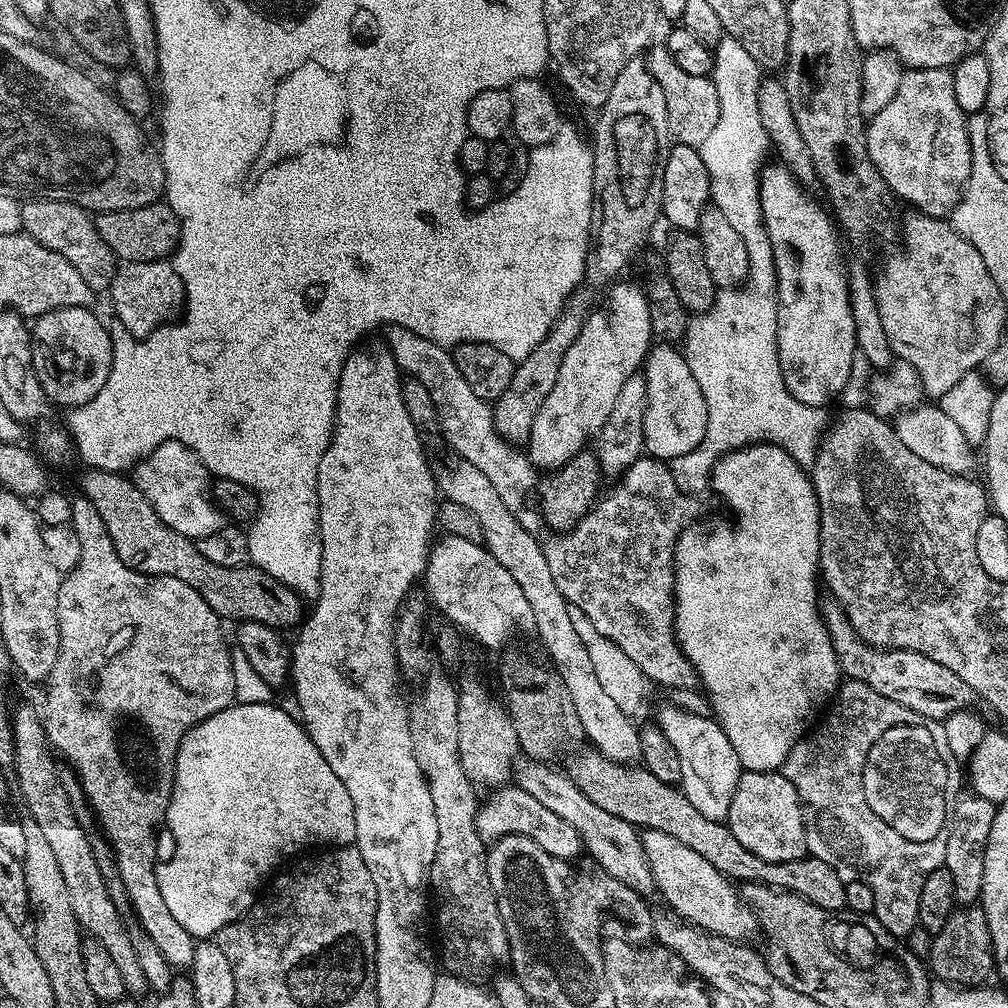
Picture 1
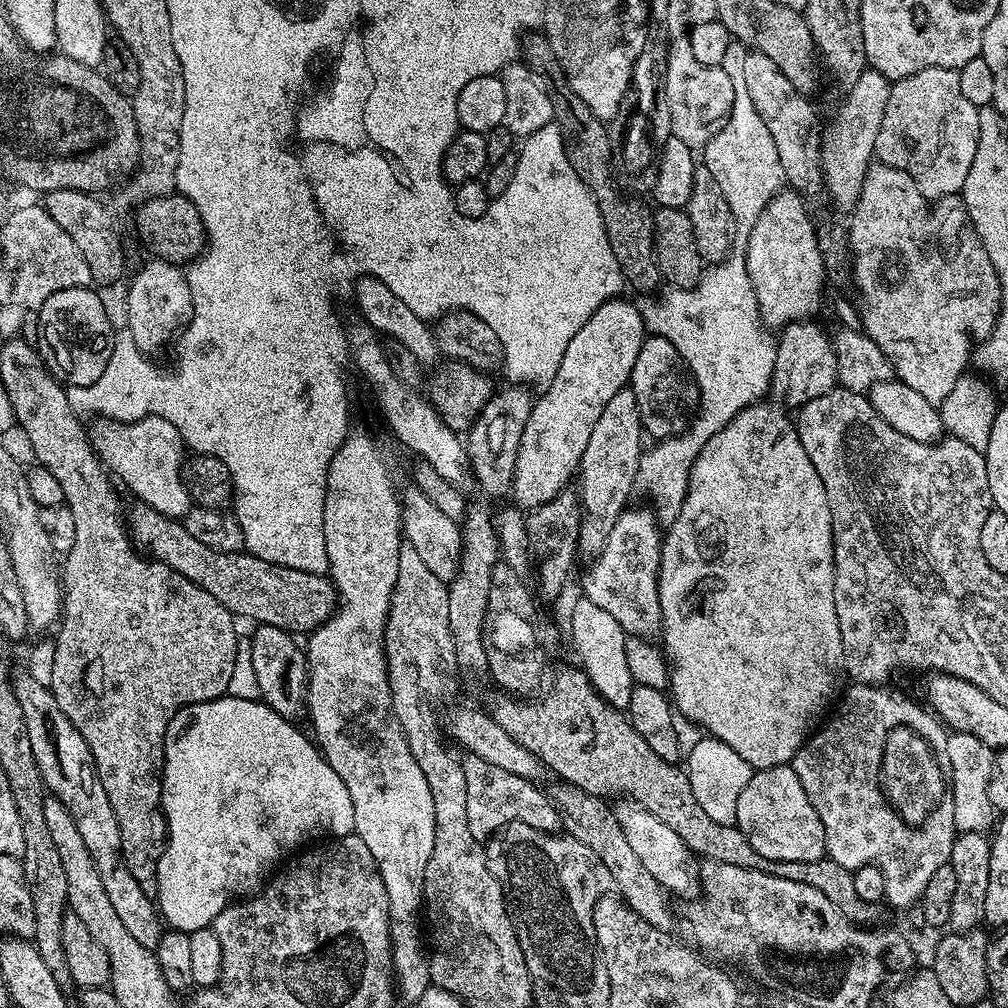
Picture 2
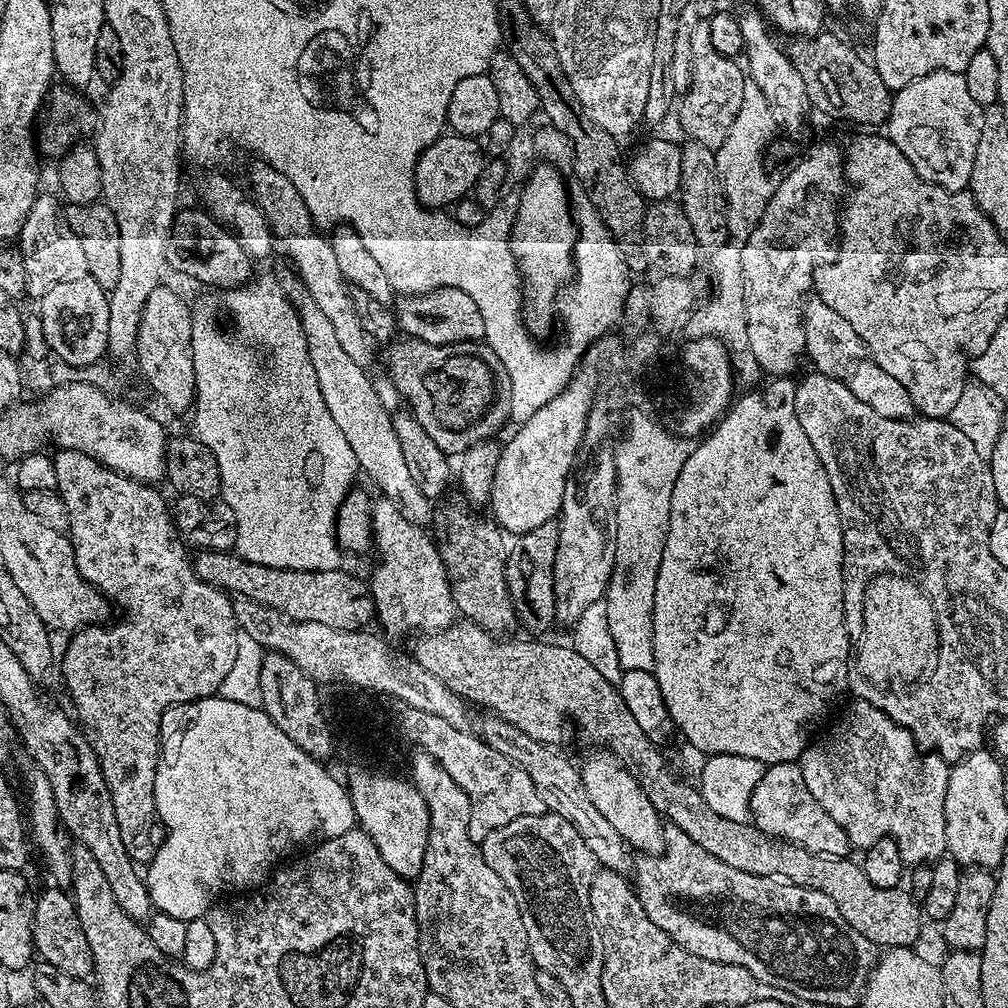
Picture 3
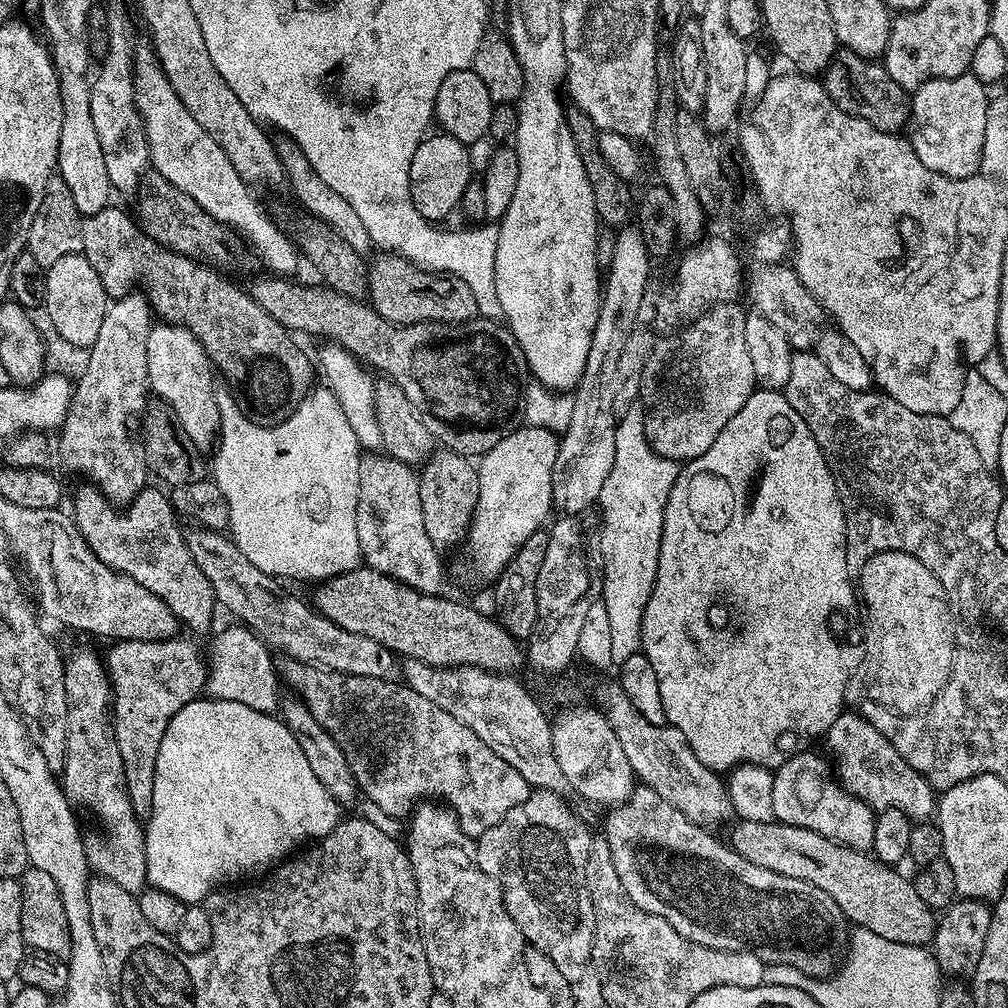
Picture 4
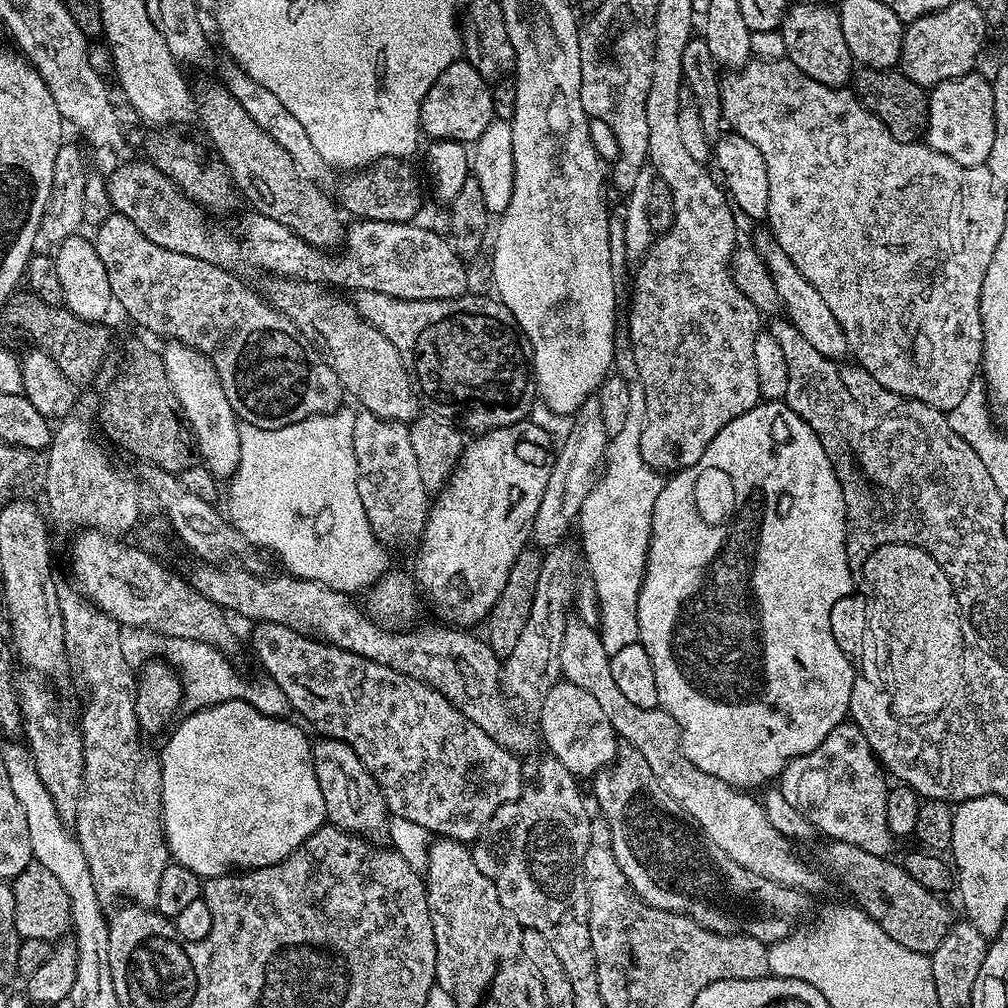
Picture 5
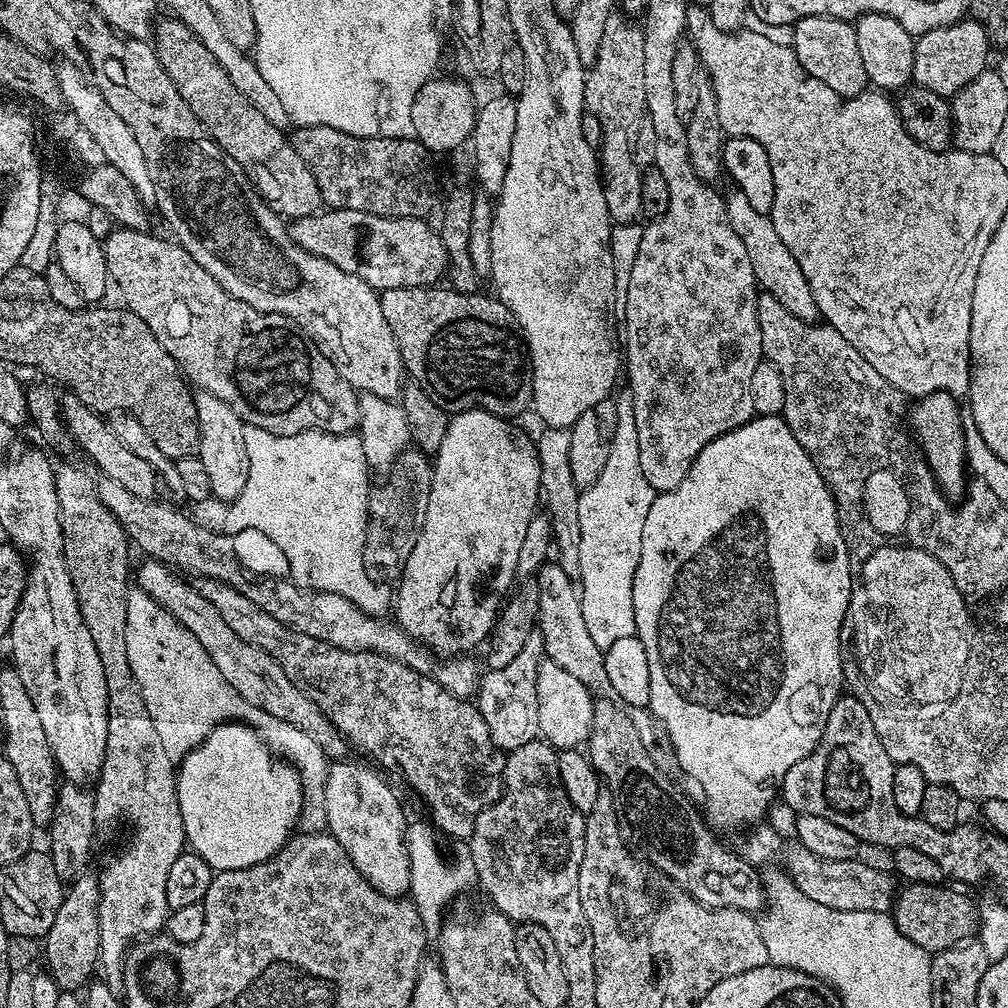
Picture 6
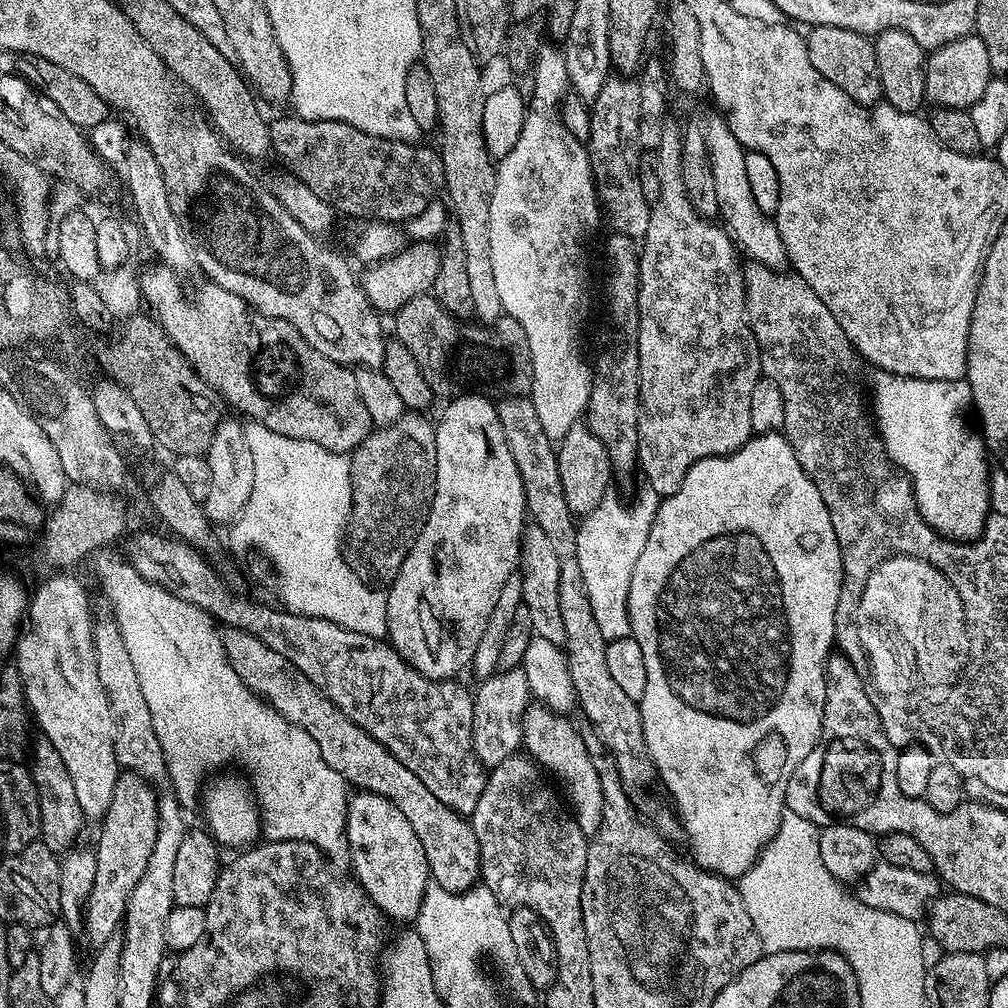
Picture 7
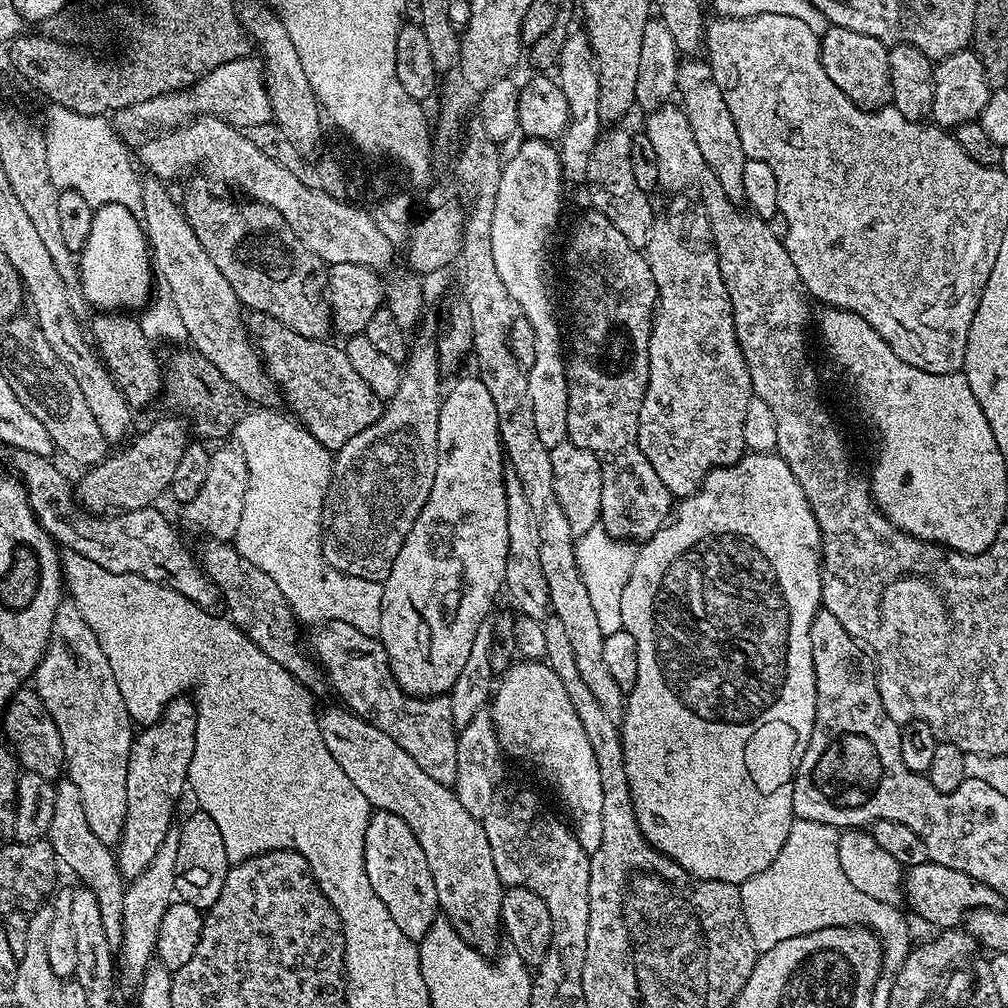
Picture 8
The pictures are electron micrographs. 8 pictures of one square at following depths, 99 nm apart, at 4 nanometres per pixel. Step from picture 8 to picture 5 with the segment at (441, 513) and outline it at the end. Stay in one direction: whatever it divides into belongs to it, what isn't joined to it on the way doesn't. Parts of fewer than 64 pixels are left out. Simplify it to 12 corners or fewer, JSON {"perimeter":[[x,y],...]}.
{"perimeter":[[531,419],[467,441],[431,501],[417,589],[487,621],[529,543],[554,441]]}

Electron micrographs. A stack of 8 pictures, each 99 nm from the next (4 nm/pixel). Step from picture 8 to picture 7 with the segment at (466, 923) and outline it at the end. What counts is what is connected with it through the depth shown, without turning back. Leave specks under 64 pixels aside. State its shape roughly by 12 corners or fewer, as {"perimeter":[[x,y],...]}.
{"perimeter":[[222,632],[238,678],[353,789],[398,806],[431,883],[480,880],[471,823],[266,642]]}

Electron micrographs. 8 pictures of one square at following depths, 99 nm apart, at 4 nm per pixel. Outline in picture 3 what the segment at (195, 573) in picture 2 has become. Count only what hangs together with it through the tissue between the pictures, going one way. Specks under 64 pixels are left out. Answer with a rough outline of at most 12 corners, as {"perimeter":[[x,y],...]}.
{"perimeter":[[232,552],[196,573],[298,622],[358,632],[373,623],[367,583],[340,568],[262,566]]}

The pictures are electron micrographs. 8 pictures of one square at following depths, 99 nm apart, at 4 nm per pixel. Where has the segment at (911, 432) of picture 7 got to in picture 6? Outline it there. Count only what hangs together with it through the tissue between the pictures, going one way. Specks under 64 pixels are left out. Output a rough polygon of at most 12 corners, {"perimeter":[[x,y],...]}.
{"perimeter":[[948,392],[911,405],[914,440],[941,492],[966,492],[962,408]]}

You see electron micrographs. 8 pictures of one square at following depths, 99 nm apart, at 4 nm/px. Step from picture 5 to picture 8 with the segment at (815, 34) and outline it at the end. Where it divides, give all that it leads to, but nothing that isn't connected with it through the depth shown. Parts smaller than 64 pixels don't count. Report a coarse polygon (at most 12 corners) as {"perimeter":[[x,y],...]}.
{"perimeter":[[830,26],[822,70],[856,108],[892,102],[889,45]]}

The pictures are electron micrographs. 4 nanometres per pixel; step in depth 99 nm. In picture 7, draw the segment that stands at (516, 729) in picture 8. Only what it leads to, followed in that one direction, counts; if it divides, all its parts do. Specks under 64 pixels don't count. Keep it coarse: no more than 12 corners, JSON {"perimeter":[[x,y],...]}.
{"perimeter":[[525,708],[522,744],[568,791],[584,836],[602,826],[602,782],[579,727]]}

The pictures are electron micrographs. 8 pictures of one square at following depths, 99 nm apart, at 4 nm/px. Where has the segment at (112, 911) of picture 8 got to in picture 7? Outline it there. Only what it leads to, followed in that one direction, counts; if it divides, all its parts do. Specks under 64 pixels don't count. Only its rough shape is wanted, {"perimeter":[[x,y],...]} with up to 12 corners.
{"perimeter":[[50,741],[30,748],[39,839],[57,854],[86,825],[70,770]]}

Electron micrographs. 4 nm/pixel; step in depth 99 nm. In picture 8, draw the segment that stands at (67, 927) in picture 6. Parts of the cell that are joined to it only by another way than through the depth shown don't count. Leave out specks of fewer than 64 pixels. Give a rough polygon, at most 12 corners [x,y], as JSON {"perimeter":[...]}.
{"perimeter":[[187,695],[135,733],[116,865],[141,875],[173,828],[196,745]]}

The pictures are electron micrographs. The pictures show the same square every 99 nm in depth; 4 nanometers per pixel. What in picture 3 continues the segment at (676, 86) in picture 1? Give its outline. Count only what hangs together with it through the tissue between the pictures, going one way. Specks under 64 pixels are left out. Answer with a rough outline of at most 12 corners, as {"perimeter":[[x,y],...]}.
{"perimeter":[[692,40],[692,83],[680,104],[688,140],[713,150],[744,105],[746,72]]}

